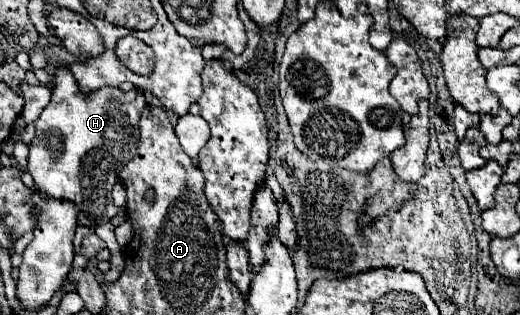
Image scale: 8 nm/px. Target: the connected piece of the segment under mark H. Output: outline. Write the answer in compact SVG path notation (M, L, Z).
M62 65L54 69L50 85L52 99L36 121L28 171L44 197L74 201L80 209L78 223L96 227L122 211L112 203L112 187L118 181L120 167L136 155L136 145L140 143L138 121L146 101L142 91L122 91L120 87L104 87L84 99L76 89L72 71Z

